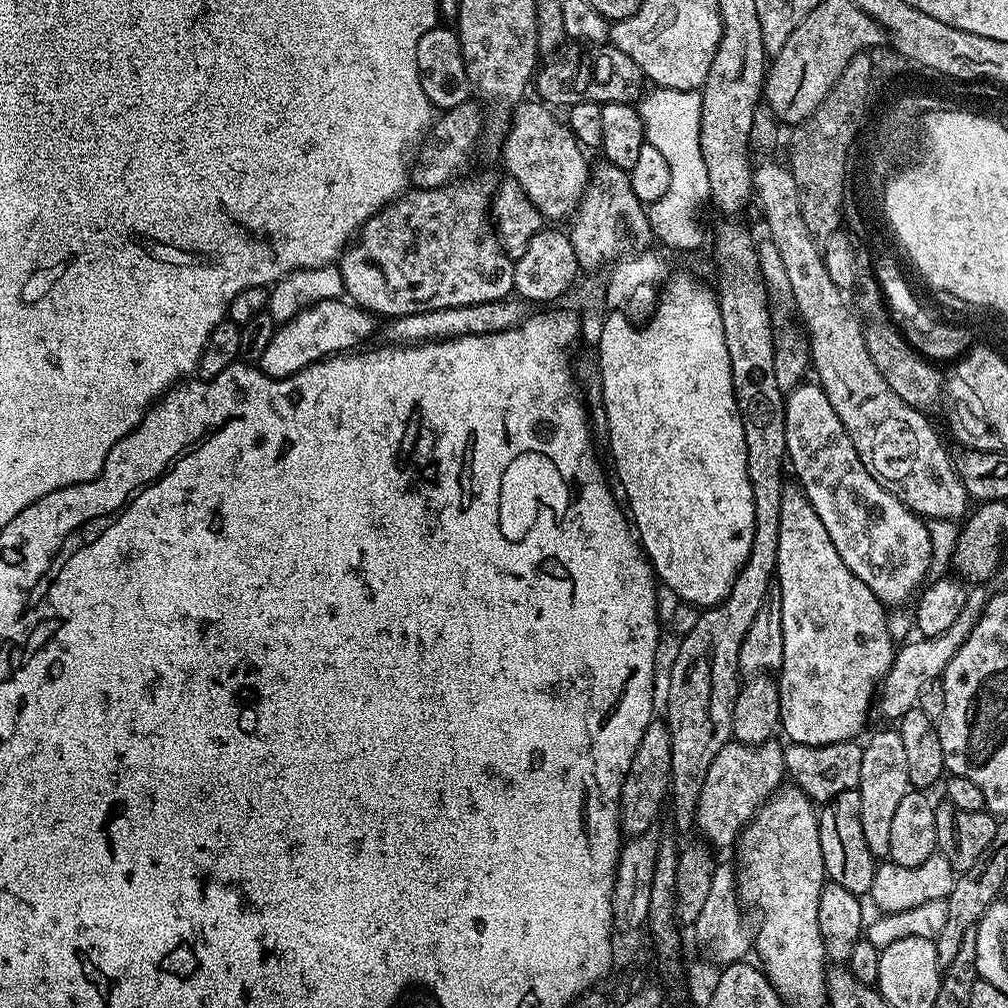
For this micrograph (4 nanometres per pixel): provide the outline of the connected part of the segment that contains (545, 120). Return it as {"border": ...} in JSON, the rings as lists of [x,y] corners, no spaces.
{"border":[[[525,98],[511,109],[512,125],[504,136],[504,168],[522,186],[545,221],[560,222],[556,220],[567,221],[575,213],[584,197],[590,163],[567,123],[552,112],[549,105],[536,98]]]}

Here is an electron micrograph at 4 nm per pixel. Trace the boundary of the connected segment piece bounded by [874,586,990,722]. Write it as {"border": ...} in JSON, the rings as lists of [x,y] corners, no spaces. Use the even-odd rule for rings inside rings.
{"border":[[[976,586],[969,591],[966,606],[962,606],[962,614],[958,614],[957,620],[947,630],[942,630],[942,634],[927,638],[912,638],[896,648],[896,657],[892,660],[890,670],[880,681],[878,695],[874,701],[877,713],[880,711],[886,719],[899,722],[906,714],[906,710],[916,707],[918,690],[922,690],[926,682],[934,682],[943,677],[950,658],[954,658],[958,646],[966,642],[970,630],[974,630],[978,618],[984,612],[984,603],[988,601],[990,595],[989,589],[986,589],[984,586]]]}

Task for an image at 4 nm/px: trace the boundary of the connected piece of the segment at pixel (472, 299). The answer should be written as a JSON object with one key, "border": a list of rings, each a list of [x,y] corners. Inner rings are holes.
{"border":[[[484,172],[473,180],[461,179],[459,182],[444,184],[441,188],[418,188],[413,187],[405,191],[403,196],[393,200],[391,204],[384,205],[376,215],[371,216],[368,221],[360,227],[358,235],[344,249],[338,267],[344,279],[344,291],[347,299],[358,308],[364,308],[367,312],[375,314],[380,318],[395,318],[397,316],[409,316],[426,310],[442,310],[454,306],[470,306],[482,302],[494,302],[511,297],[514,292],[514,262],[505,254],[504,245],[500,243],[499,235],[494,227],[494,197],[498,187],[497,177]]]}

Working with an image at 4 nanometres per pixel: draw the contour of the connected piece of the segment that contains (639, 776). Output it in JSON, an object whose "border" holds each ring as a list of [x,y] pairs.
{"border":[[[660,718],[652,719],[646,726],[646,734],[642,734],[642,742],[638,742],[634,762],[630,762],[630,770],[626,774],[620,795],[620,826],[629,837],[651,831],[660,807],[663,804],[665,807],[672,782],[671,750],[667,723]]]}

